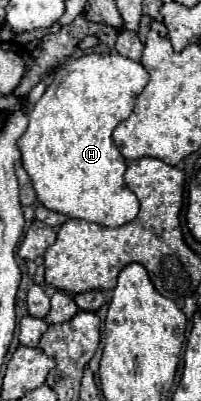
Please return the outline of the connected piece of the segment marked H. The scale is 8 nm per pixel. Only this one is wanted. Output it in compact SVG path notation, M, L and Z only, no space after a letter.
M116 50L106 54L86 54L82 58L70 60L60 70L54 72L44 96L36 102L34 110L28 114L30 124L24 136L18 140L22 152L22 164L32 178L38 200L68 218L80 218L86 222L96 222L102 226L122 226L136 218L138 198L126 186L124 172L126 160L112 140L112 130L132 114L136 96L148 84L148 72L140 62L120 56Z

